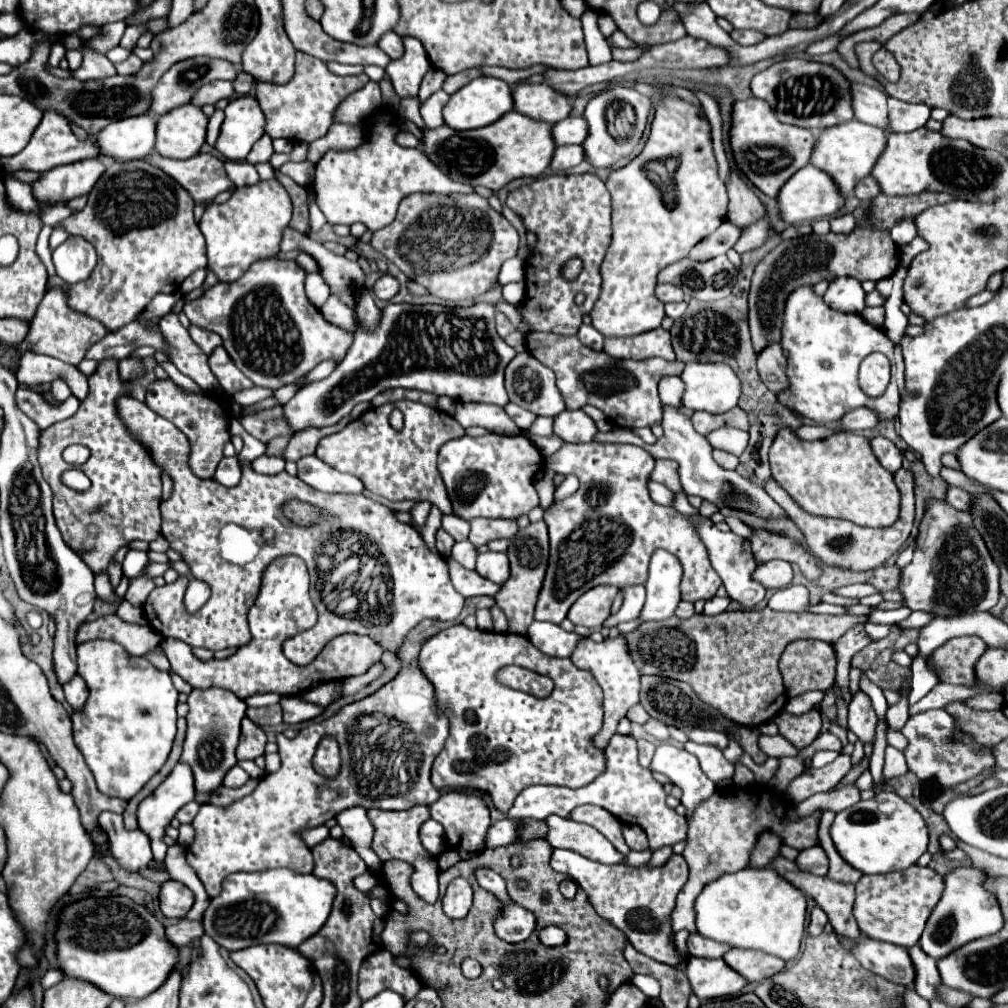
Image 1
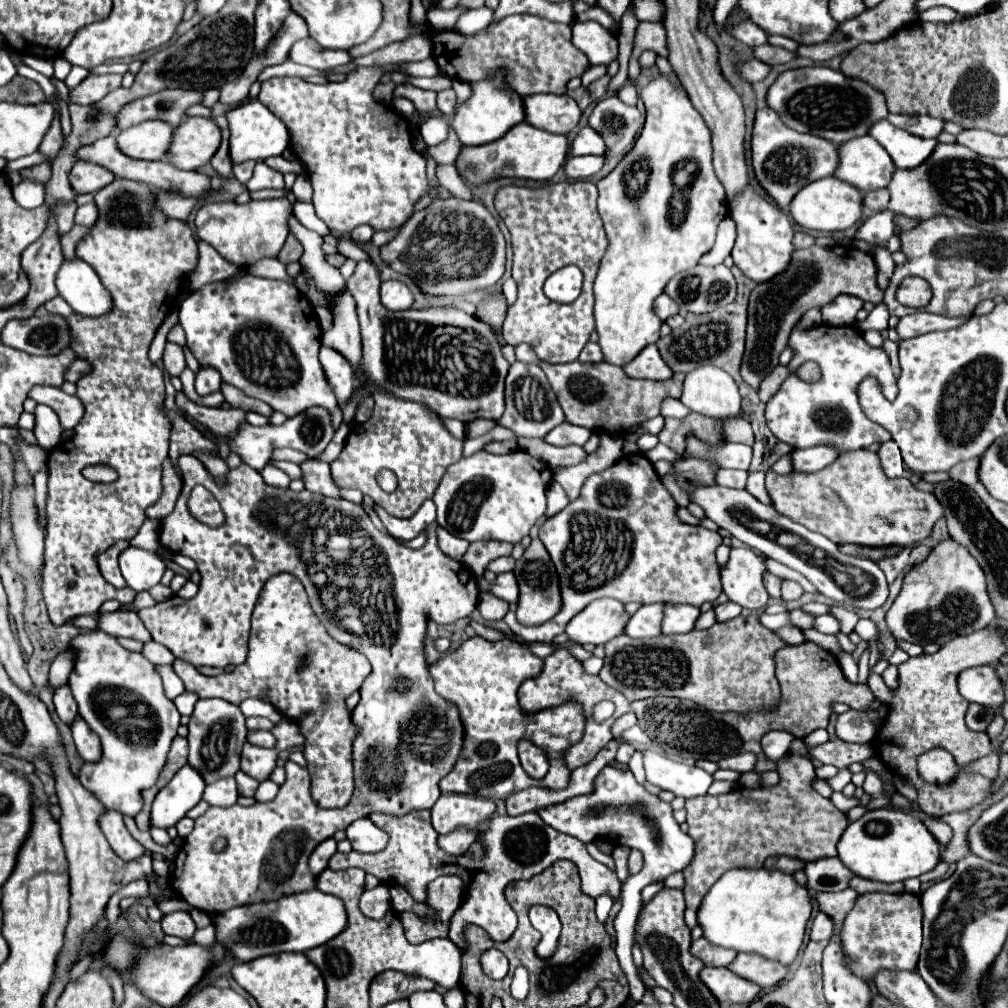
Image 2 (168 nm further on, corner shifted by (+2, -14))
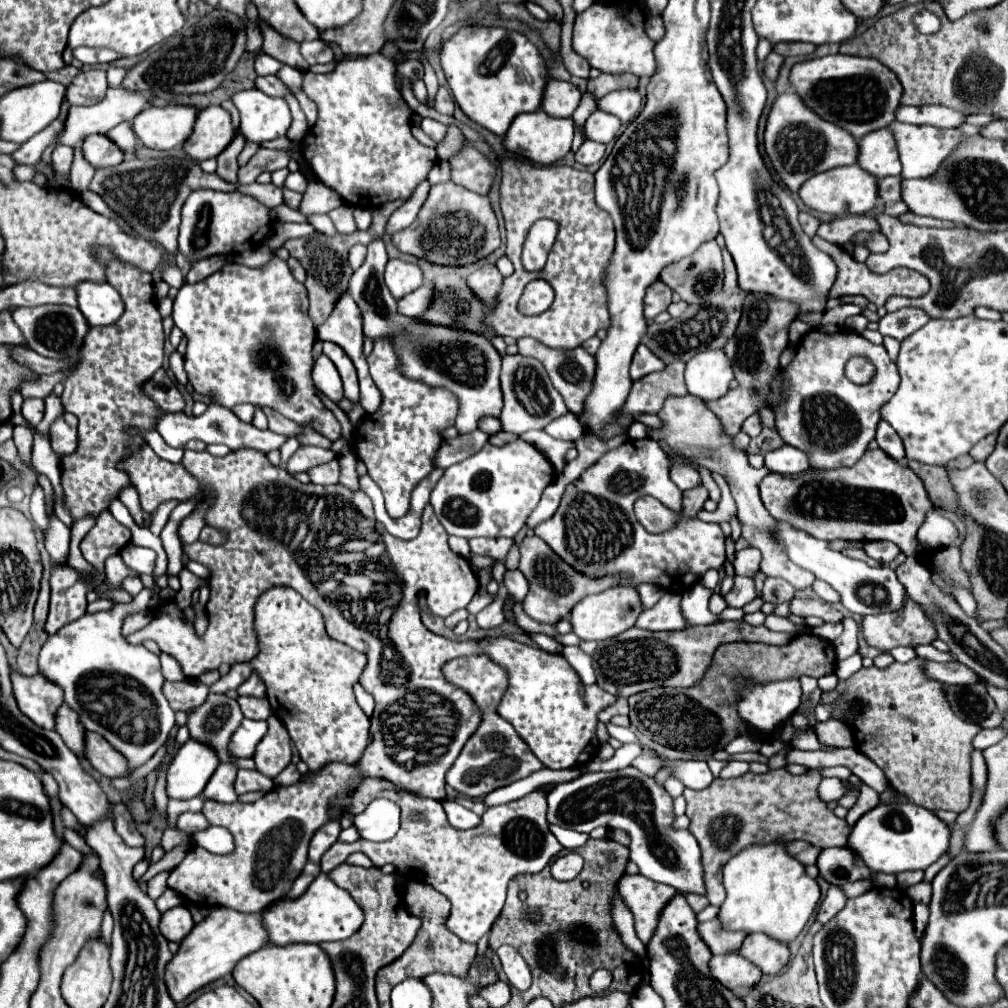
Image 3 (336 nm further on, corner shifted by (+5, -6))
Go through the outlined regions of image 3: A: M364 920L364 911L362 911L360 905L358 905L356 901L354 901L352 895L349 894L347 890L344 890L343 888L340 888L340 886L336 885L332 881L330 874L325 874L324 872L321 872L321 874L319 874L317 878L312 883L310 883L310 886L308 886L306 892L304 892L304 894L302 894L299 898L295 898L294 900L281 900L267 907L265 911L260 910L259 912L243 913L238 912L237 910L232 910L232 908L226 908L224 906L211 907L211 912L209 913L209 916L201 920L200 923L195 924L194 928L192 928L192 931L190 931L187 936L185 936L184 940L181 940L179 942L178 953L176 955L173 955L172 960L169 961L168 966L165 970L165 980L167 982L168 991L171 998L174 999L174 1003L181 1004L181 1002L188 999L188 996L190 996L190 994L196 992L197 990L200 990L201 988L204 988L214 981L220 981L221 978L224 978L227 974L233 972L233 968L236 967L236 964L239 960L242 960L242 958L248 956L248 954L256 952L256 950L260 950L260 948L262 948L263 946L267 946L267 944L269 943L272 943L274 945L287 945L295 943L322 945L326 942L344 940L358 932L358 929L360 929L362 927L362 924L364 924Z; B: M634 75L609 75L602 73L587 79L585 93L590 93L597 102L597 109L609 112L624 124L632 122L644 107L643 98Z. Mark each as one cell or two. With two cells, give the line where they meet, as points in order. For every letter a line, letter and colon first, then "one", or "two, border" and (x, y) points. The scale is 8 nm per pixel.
A: two, border (264, 911), (262, 923), (267, 932), (269, 942)
B: two, border (636, 87), (622, 87), (609, 91), (598, 103)

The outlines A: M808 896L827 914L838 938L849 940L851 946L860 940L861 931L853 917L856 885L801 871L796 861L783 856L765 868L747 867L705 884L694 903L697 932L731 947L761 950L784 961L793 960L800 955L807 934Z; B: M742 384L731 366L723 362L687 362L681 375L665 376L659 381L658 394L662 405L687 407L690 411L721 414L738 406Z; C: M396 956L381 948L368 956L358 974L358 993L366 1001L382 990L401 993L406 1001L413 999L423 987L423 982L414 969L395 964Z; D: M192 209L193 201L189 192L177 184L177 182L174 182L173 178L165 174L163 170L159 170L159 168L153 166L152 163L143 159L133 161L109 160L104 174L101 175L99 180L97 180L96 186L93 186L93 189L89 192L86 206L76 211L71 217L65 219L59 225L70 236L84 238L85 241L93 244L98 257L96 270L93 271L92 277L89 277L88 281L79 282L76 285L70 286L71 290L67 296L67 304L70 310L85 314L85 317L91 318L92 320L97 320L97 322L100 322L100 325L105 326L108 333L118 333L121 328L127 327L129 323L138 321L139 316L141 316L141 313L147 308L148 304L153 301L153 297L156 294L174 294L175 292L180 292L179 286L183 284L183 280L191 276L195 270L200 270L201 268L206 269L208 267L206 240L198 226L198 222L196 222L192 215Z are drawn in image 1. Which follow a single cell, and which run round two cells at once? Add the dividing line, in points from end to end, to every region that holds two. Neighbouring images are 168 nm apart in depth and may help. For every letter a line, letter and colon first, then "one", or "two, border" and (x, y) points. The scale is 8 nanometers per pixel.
A: two, border (769, 867), (785, 877), (806, 896)
B: two, border (680, 375), (680, 380), (683, 383), (682, 404)
C: one
D: one

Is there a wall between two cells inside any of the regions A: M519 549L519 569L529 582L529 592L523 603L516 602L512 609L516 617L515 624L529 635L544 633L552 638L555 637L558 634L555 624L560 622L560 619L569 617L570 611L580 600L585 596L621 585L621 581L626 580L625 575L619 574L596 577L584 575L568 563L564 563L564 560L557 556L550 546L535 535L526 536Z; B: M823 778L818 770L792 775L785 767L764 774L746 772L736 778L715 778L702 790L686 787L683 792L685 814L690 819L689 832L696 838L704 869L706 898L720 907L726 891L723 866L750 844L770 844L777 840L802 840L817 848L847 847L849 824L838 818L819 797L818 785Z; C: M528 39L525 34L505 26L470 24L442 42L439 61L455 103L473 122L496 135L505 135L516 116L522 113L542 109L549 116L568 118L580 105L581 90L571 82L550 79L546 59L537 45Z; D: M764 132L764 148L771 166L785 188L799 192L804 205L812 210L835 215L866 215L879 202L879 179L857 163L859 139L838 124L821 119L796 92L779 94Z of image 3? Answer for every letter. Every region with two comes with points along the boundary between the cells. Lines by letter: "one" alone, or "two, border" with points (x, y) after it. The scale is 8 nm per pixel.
A: two, border (523, 603), (522, 608), (530, 617), (541, 623), (551, 623), (554, 625)
B: one
C: two, border (549, 78), (543, 90), (541, 108)
D: two, border (857, 163), (841, 165), (815, 173), (797, 191)

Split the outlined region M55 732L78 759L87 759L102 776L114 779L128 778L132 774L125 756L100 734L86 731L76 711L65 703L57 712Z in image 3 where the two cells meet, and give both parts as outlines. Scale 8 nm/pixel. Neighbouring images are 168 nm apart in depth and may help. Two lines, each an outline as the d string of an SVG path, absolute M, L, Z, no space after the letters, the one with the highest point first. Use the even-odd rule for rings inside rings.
M63 703L59 708L55 721L55 732L60 734L67 748L78 757L85 759L85 733L86 728L82 725L76 711L72 711L67 704Z
M85 733L85 759L100 772L102 776L114 778L128 778L133 772L125 756L117 752L105 738L98 733Z

